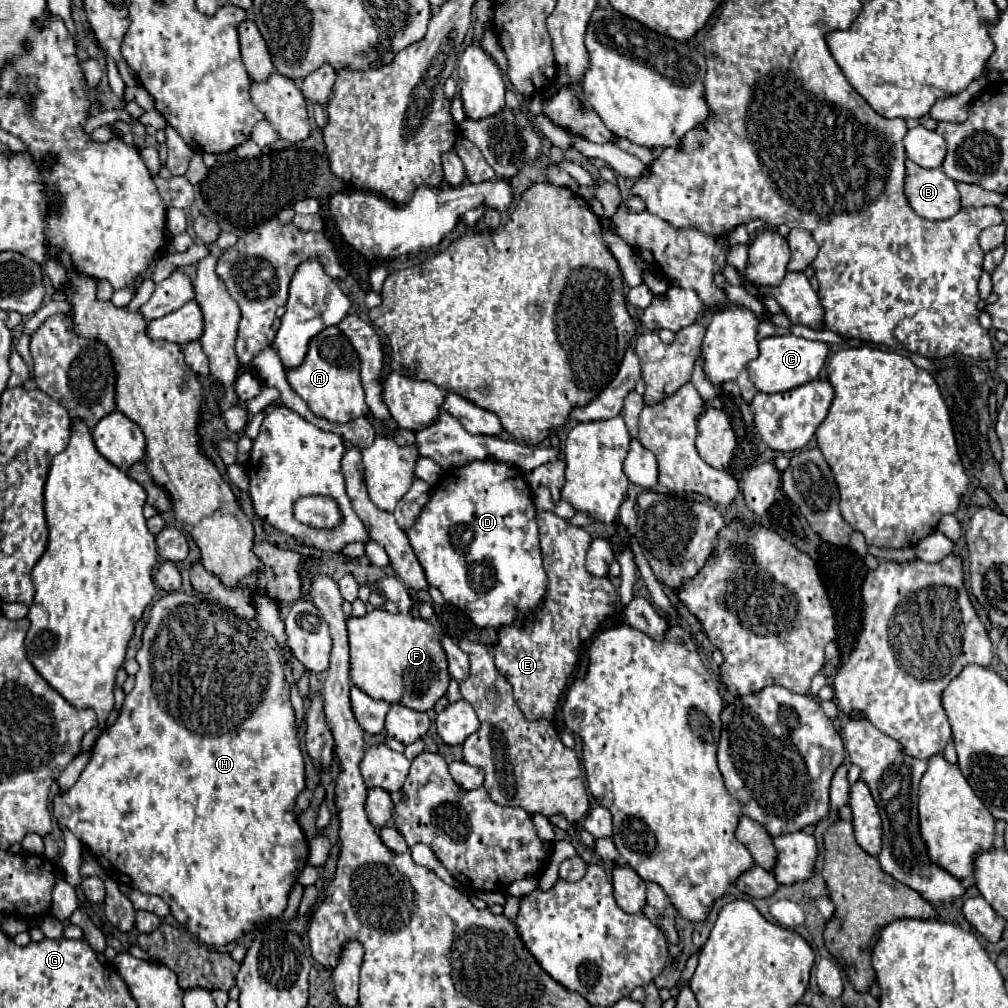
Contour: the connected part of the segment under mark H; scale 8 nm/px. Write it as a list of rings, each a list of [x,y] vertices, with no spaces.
[[[172,592],[158,598],[150,608],[150,618],[144,628],[142,646],[138,648],[136,660],[140,670],[136,674],[136,686],[120,708],[118,720],[108,726],[92,748],[92,758],[76,784],[66,792],[58,792],[52,800],[54,816],[60,830],[70,830],[100,862],[108,878],[128,884],[142,894],[160,896],[172,910],[172,916],[184,924],[200,942],[208,946],[224,946],[236,942],[244,934],[252,932],[258,924],[276,920],[284,914],[288,894],[298,880],[300,870],[308,864],[308,840],[298,826],[294,812],[296,796],[304,790],[304,758],[300,752],[300,740],[296,734],[296,716],[290,704],[290,686],[286,672],[280,662],[280,654],[262,634],[252,620],[242,620],[234,612],[220,608],[216,602],[190,596],[184,592]]]

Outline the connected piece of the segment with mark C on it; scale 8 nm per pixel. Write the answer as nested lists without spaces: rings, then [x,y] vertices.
[[[794,334],[768,336],[768,338],[760,340],[760,356],[748,364],[748,374],[750,374],[752,384],[760,392],[776,394],[776,392],[792,390],[796,386],[816,380],[826,362],[826,356],[828,356],[826,342],[806,340],[806,338],[800,338]]]

